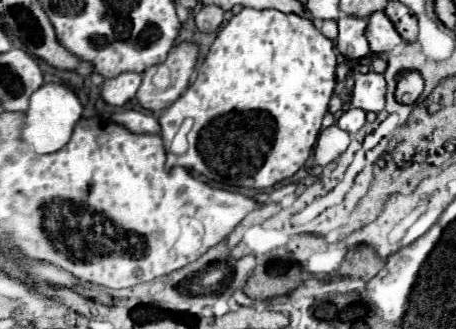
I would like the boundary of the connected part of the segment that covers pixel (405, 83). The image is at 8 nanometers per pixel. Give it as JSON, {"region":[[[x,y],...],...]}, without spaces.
{"region":[[[405,73],[399,77],[399,85],[397,85],[399,103],[415,103],[421,91],[423,91],[423,79],[419,73]]]}

